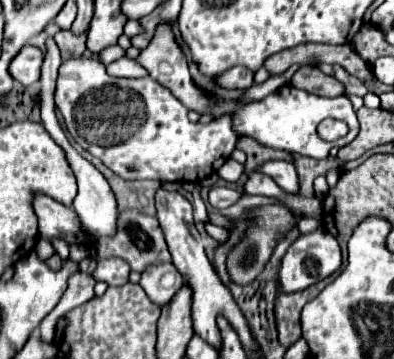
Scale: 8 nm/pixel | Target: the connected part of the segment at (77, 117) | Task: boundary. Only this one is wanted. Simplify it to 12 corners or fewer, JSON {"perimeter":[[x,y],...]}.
{"perimeter":[[61,62],[55,106],[123,180],[199,182],[237,144],[153,78]]}

